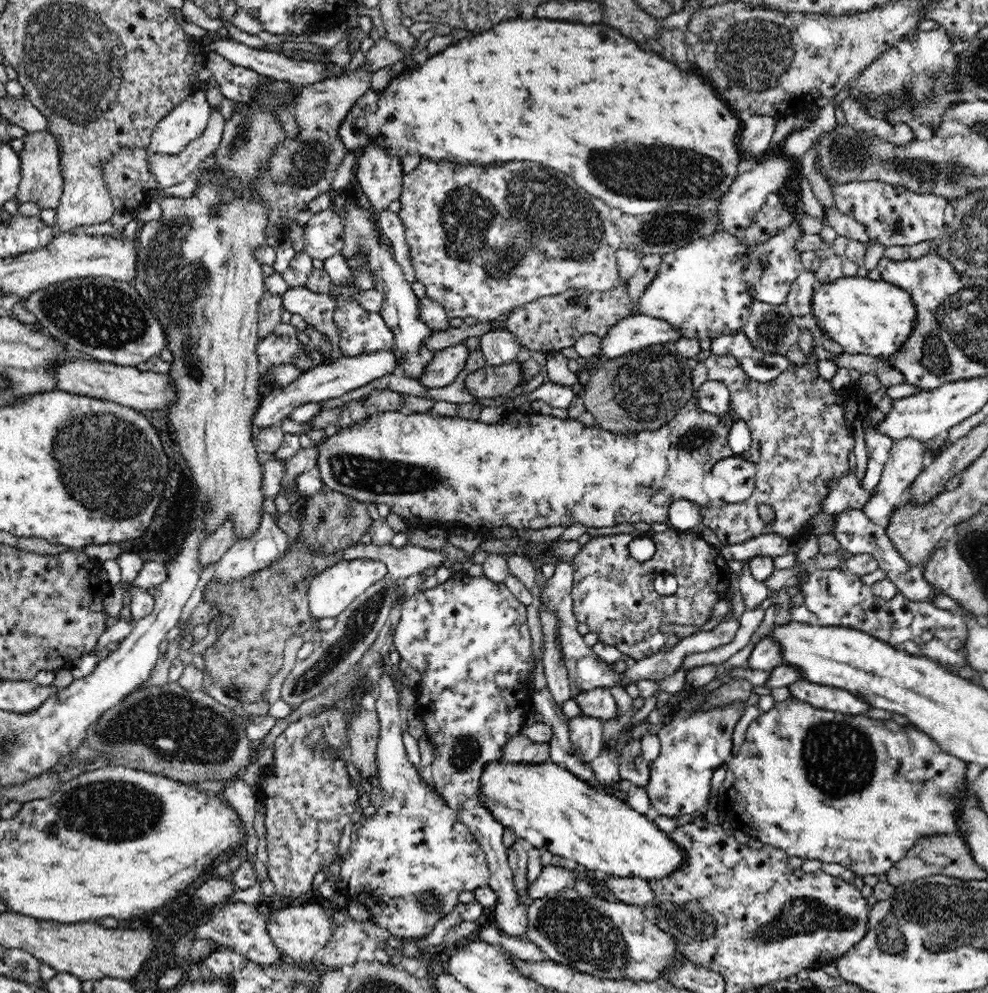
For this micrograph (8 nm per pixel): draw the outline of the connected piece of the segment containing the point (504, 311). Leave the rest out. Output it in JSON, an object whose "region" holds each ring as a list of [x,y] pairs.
{"region":[[[423,158],[420,164],[417,165],[417,168],[414,168],[412,172],[406,174],[403,178],[403,186],[401,189],[401,195],[399,198],[399,204],[401,205],[401,210],[398,215],[403,222],[405,228],[405,235],[408,246],[410,247],[410,257],[411,262],[416,274],[416,280],[422,282],[426,286],[426,296],[430,297],[434,302],[437,302],[444,308],[448,318],[468,318],[468,316],[474,316],[477,318],[478,322],[482,321],[500,321],[504,316],[508,315],[510,312],[514,311],[515,308],[522,306],[523,304],[528,304],[533,300],[539,299],[540,297],[545,296],[556,296],[566,292],[570,288],[575,288],[577,291],[586,291],[592,292],[608,292],[614,290],[616,287],[624,286],[626,290],[626,281],[620,279],[619,274],[619,264],[618,264],[618,252],[619,249],[624,246],[623,240],[621,239],[620,233],[616,228],[615,222],[610,219],[610,209],[604,201],[596,199],[594,196],[588,195],[588,192],[585,192],[584,189],[580,188],[572,178],[568,178],[566,174],[562,172],[556,172],[556,170],[550,170],[546,166],[540,166],[540,164],[534,164],[534,162],[508,162],[500,163],[495,165],[460,165],[456,164],[454,161],[440,161],[435,160],[435,158]]]}

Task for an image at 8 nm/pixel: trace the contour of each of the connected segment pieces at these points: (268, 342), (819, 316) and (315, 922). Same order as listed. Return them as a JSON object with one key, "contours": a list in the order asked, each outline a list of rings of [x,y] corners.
{"contours":[[[[281,322],[272,334],[259,339],[256,354],[263,368],[269,369],[271,366],[292,362],[297,349],[300,348],[295,327],[292,322],[289,324]]],[[[840,276],[836,282],[822,282],[809,299],[816,324],[824,333],[852,354],[894,358],[914,334],[918,309],[911,293],[903,288],[867,276]]],[[[323,902],[292,903],[286,908],[270,911],[265,930],[287,959],[302,962],[307,967],[315,966],[314,958],[330,942],[333,935],[334,926],[330,914],[331,911]]]]}

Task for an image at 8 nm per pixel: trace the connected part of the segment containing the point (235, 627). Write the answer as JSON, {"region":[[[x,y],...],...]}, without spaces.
{"region":[[[326,487],[321,488],[314,496],[306,498],[304,506],[304,517],[300,521],[301,533],[296,540],[291,540],[290,544],[292,554],[288,554],[288,558],[292,556],[292,560],[284,560],[284,564],[272,562],[256,571],[256,574],[229,584],[220,584],[216,580],[211,580],[202,592],[202,599],[221,605],[221,614],[230,615],[233,619],[232,626],[228,627],[213,646],[201,654],[208,676],[232,697],[248,703],[260,702],[262,694],[267,692],[270,681],[282,669],[285,646],[290,636],[302,636],[311,630],[313,616],[309,609],[307,592],[313,577],[340,562],[343,559],[341,558],[343,550],[360,543],[360,536],[366,533],[373,523],[365,502]]]}

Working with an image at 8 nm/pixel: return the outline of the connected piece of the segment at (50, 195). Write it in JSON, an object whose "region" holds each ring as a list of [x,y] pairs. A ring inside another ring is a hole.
{"region":[[[41,131],[28,133],[24,138],[25,148],[19,156],[23,162],[21,181],[15,195],[18,202],[36,203],[39,208],[54,208],[59,206],[63,194],[64,177],[62,177],[61,147],[59,140],[50,132]]]}

